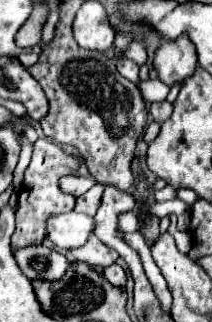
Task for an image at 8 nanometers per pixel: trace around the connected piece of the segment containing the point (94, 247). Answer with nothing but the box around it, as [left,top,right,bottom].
[69,235,119,267]

